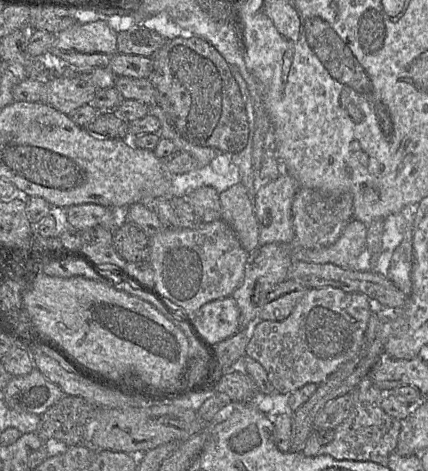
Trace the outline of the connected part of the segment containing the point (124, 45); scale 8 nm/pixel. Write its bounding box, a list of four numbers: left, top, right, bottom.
[117,24,167,57]

